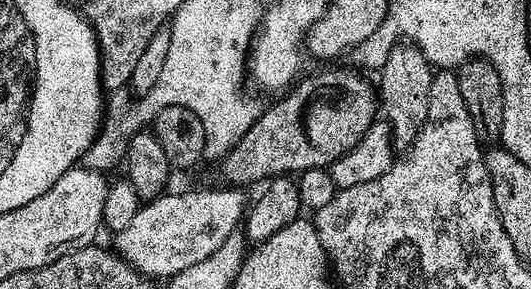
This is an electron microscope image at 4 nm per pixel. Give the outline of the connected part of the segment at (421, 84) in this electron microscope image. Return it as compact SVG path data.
M400 44L389 52L378 75L377 93L382 117L391 126L391 145L396 151L406 152L411 149L429 116L429 88L432 77L433 67L418 46Z

